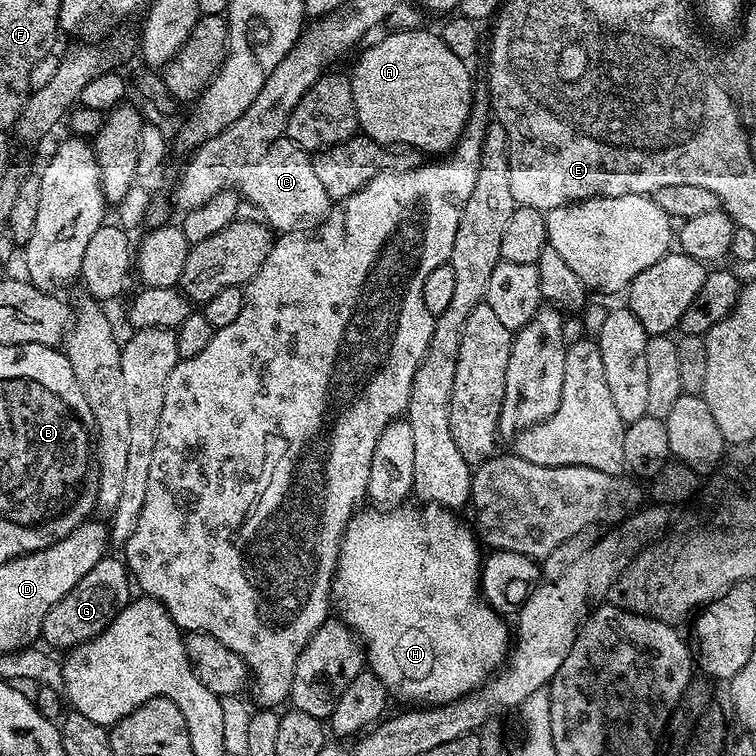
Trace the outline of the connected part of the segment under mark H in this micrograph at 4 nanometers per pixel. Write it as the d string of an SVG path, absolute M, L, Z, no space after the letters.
M368 506L365 512L353 511L340 540L340 553L336 559L336 570L332 578L332 600L338 611L339 619L362 641L367 667L382 682L389 697L409 700L412 706L439 706L452 704L455 700L463 700L472 695L507 661L510 651L510 628L505 617L495 612L480 591L480 566L482 563L481 541L475 531L459 520L455 511L439 506L408 508L401 506L387 510L377 510Z

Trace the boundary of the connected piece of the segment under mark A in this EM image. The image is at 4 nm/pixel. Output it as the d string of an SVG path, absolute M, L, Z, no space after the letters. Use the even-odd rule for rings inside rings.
M389 31L388 36L382 37L377 44L370 45L357 58L356 65L350 71L354 110L358 114L359 131L379 144L405 144L420 152L444 154L455 149L464 133L468 116L472 113L472 72L466 61L458 58L458 54L453 54L439 34L428 31Z

